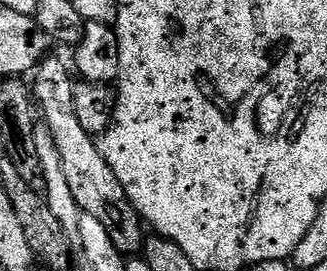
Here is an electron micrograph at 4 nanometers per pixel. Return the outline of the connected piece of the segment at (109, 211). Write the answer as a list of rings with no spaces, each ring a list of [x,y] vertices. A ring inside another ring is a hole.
[[[44,64],[41,69],[43,81],[37,82],[35,89],[33,85],[33,97],[38,104],[40,101],[44,105],[41,117],[42,120],[43,117],[47,120],[47,125],[51,128],[50,136],[53,138],[55,149],[59,152],[65,183],[69,183],[69,191],[73,191],[73,199],[80,210],[93,215],[93,219],[99,220],[105,226],[105,231],[109,231],[109,239],[113,239],[113,247],[117,247],[119,253],[138,254],[135,252],[138,249],[140,252],[145,245],[144,226],[141,224],[139,212],[132,207],[131,200],[125,195],[117,175],[113,175],[113,167],[105,163],[102,148],[97,144],[96,138],[86,133],[81,123],[77,123],[72,86],[59,85],[63,81],[62,71],[55,65],[46,65]],[[55,85],[59,86],[55,89]]]

